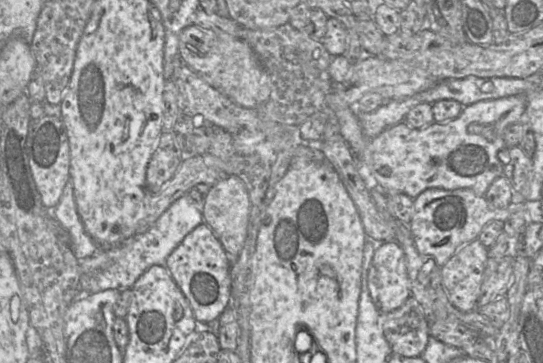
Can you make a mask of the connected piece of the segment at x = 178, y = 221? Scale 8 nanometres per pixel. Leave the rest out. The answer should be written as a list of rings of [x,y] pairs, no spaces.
[[[189,194],[183,195],[171,204],[145,233],[135,234],[119,245],[99,249],[89,257],[78,259],[80,291],[75,300],[106,289],[131,289],[136,280],[152,265],[162,265],[168,270],[167,257],[195,227],[203,222],[203,213],[196,208]]]

